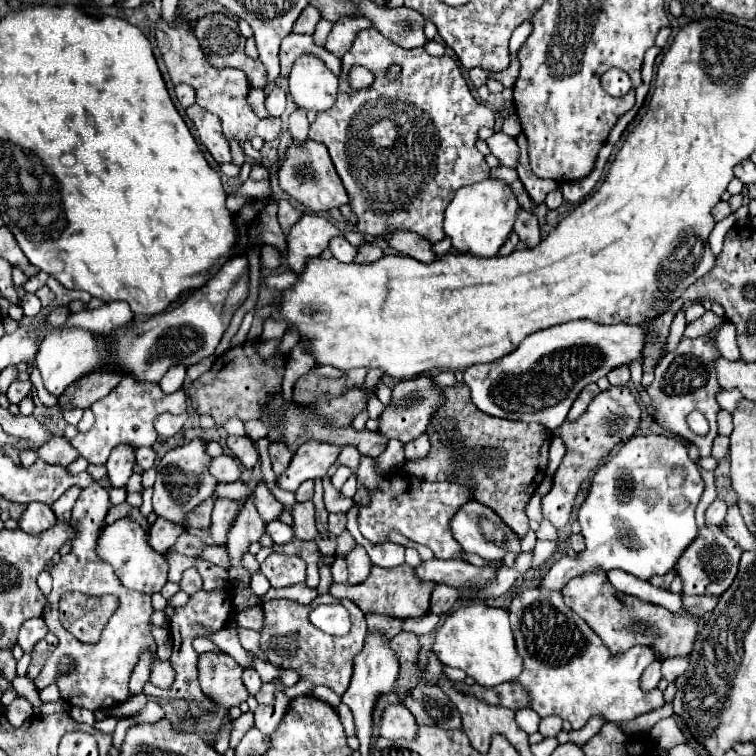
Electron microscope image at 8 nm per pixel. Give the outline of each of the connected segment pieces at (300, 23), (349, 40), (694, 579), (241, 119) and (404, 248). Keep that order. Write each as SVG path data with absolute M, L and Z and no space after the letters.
M309 5L309 7L303 9L303 13L299 15L299 19L295 21L293 31L295 31L295 33L307 33L307 35L313 35L315 25L317 25L319 19L321 19L321 13L319 13L313 5Z
M341 17L329 33L329 39L325 43L327 51L331 51L337 57L343 57L349 51L349 47L353 45L355 35L365 27L369 27L369 25L361 17Z
M705 525L703 529L699 529L695 541L683 551L683 555L675 563L683 579L683 595L721 595L737 575L741 553L743 549L733 539L729 539L719 527Z
M177 7L175 11L175 21L169 23L163 17L157 19L155 23L155 37L159 51L163 53L163 61L169 69L169 77L175 85L187 83L195 89L197 93L197 103L211 113L215 113L221 123L223 123L223 135L227 141L237 139L239 143L245 143L247 139L261 137L263 141L273 141L281 133L281 119L279 117L257 117L253 109L247 103L247 91L249 91L249 81L243 71L239 69L215 69L205 57L199 47L199 41L193 33L191 21L185 17L183 9Z
M389 231L389 233L383 235L383 239L393 249L397 249L399 253L403 253L407 257L413 257L417 261L433 263L437 259L437 255L433 251L433 245L427 239L423 239L421 235L417 235L417 233L411 233L411 231Z

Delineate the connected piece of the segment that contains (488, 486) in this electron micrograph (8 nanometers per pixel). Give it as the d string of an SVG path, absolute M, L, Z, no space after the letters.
M465 383L441 389L447 403L437 411L437 415L433 415L433 421L427 427L431 451L427 457L411 461L411 473L427 481L457 479L457 483L473 483L475 499L491 507L517 535L523 537L529 531L525 503L545 477L551 431L537 423L485 415L473 407Z

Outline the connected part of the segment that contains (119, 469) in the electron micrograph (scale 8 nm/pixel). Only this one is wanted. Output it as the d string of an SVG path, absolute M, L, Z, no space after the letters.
M115 447L109 455L105 464L107 477L113 487L125 487L129 475L133 473L133 463L135 463L135 449L131 447Z

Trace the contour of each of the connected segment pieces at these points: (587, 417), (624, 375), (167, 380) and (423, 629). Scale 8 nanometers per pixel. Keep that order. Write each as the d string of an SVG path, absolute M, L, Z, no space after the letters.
M609 387L607 391L601 391L597 397L591 399L587 411L577 421L565 421L565 423L561 423L559 429L555 429L555 433L563 439L567 453L565 453L559 469L553 475L553 487L543 497L541 507L543 507L543 515L557 529L563 529L569 523L573 503L575 503L581 483L587 479L587 475L591 471L595 471L595 467L603 459L607 459L613 453L613 449L619 443L633 437L633 433L639 429L639 419L641 419L641 411L639 411L639 405L637 405L633 393L629 391L629 387Z
M621 365L621 367L611 369L609 375L607 375L607 379L609 379L611 385L627 385L627 381L629 381L629 367Z
M173 365L173 367L169 367L169 371L163 375L163 379L159 381L159 385L161 385L163 391L173 393L173 391L177 391L177 389L183 385L183 381L185 381L185 367Z
M427 613L423 617L417 617L417 619L403 619L403 631L411 631L415 635L423 635L423 633L429 633L437 627L439 623L439 615L435 613Z

